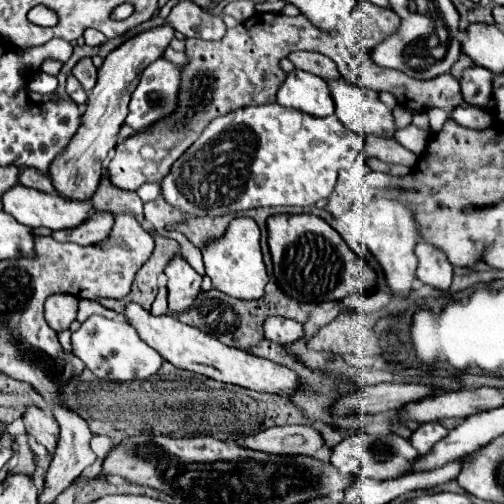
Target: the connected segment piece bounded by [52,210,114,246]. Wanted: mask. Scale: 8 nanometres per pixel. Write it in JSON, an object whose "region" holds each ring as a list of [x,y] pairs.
{"region":[[[100,210],[100,212],[92,212],[76,228],[66,228],[66,230],[52,232],[52,238],[60,240],[60,242],[76,242],[76,244],[82,244],[82,246],[98,244],[110,234],[112,224],[114,224],[112,214],[106,212],[106,210]]]}

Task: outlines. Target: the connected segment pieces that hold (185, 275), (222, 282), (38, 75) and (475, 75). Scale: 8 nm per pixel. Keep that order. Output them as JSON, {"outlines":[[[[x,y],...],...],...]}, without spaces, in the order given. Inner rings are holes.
{"outlines":[[[[174,256],[164,274],[168,276],[168,310],[180,312],[192,304],[192,296],[200,290],[202,276],[186,262],[184,256]]],[[[238,216],[230,220],[222,236],[202,244],[202,256],[206,274],[212,278],[216,290],[240,300],[254,300],[264,294],[264,286],[268,284],[268,274],[260,250],[260,228],[252,218]]],[[[34,72],[28,82],[28,88],[34,92],[40,92],[40,94],[52,94],[56,90],[56,86],[58,86],[58,80],[44,72]]],[[[480,66],[468,68],[464,70],[460,86],[462,86],[464,102],[486,108],[488,98],[492,96],[492,74]]]]}

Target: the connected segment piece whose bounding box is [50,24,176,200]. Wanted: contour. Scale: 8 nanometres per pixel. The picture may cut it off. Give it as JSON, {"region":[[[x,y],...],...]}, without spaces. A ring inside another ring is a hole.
{"region":[[[170,24],[150,28],[142,34],[126,40],[124,44],[120,44],[116,50],[112,50],[104,58],[104,64],[98,70],[98,82],[92,88],[92,92],[88,94],[86,112],[82,114],[80,128],[74,134],[74,138],[70,140],[70,144],[64,148],[64,152],[60,156],[56,156],[56,160],[50,166],[52,184],[54,184],[56,192],[60,192],[62,196],[72,198],[72,200],[88,200],[92,196],[92,192],[96,190],[98,180],[102,176],[102,170],[104,170],[104,158],[116,146],[116,140],[118,140],[116,134],[128,116],[130,94],[134,92],[136,84],[140,82],[142,70],[164,54],[170,40],[174,38],[174,32],[176,30]]]}

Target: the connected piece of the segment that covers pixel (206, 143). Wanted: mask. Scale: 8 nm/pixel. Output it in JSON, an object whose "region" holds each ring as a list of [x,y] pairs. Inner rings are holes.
{"region":[[[262,104],[262,106],[244,106],[238,108],[234,112],[228,112],[216,120],[212,120],[206,130],[202,132],[202,136],[172,164],[168,176],[162,178],[160,182],[160,196],[172,206],[182,210],[188,216],[224,216],[224,214],[232,214],[232,212],[244,212],[244,210],[252,210],[252,208],[260,208],[260,206],[314,206],[320,198],[328,198],[334,184],[336,184],[336,176],[340,168],[346,168],[346,160],[356,160],[358,156],[362,156],[362,138],[360,134],[352,132],[350,128],[346,128],[338,116],[324,116],[324,118],[316,118],[310,116],[306,112],[298,112],[292,108],[284,108],[280,104]]]}

